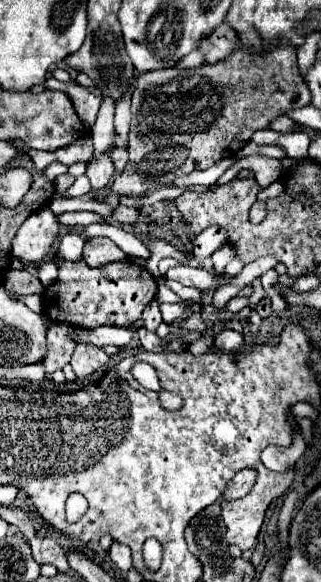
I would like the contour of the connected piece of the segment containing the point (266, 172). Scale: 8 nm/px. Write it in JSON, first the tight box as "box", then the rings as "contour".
{"box":[216,154,281,185],"contour":[[[259,154],[241,158],[241,160],[237,160],[237,162],[217,180],[216,185],[223,185],[231,182],[242,169],[251,170],[251,172],[255,174],[257,184],[271,184],[273,178],[279,178],[281,162],[279,162],[279,160],[265,158],[265,156],[259,156]]]}

